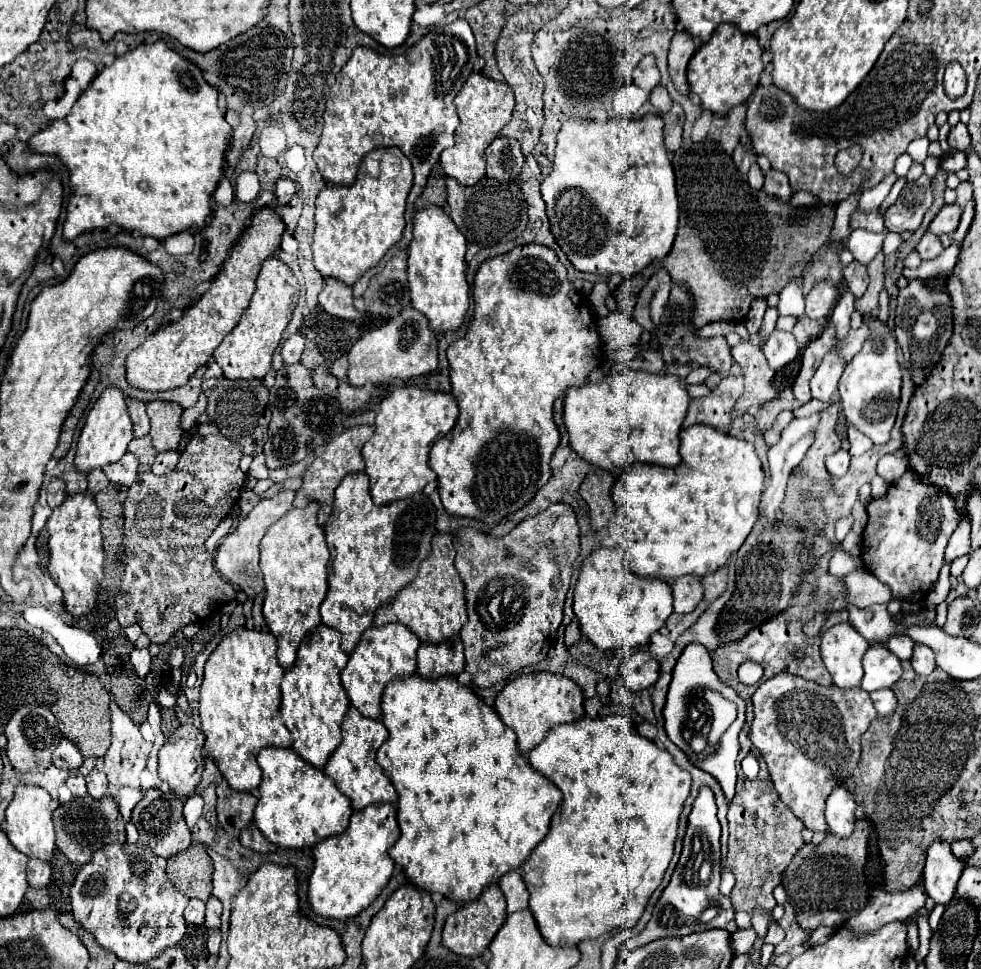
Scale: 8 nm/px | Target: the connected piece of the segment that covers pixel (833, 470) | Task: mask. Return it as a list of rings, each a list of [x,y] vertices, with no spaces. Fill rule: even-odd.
[[[838,450],[836,454],[832,454],[832,456],[826,458],[826,468],[828,468],[830,474],[834,474],[834,476],[846,474],[846,472],[848,472],[848,464],[850,464],[850,456],[848,456],[848,452],[844,452],[844,450]]]

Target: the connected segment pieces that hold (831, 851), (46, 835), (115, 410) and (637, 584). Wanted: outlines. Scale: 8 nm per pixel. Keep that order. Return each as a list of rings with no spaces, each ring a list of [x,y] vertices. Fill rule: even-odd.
[[[862,818],[856,822],[850,838],[836,838],[834,834],[826,834],[826,838],[818,846],[804,844],[798,850],[792,864],[782,874],[782,884],[802,928],[806,930],[814,930],[818,926],[838,928],[866,906],[868,886],[864,878],[864,864],[870,832],[870,822]]]
[[[24,786],[16,788],[14,800],[6,808],[4,830],[12,846],[26,854],[28,858],[40,858],[50,862],[54,856],[54,824],[52,824],[52,810],[50,810],[50,794],[40,786]]]
[[[104,390],[102,396],[96,400],[94,408],[90,410],[86,424],[82,428],[78,448],[76,448],[76,458],[74,458],[76,470],[82,474],[88,474],[96,468],[104,468],[106,464],[116,462],[118,458],[122,458],[126,454],[132,438],[134,438],[132,422],[128,418],[124,396],[120,394],[120,390]]]
[[[596,548],[588,558],[584,558],[580,568],[580,578],[574,588],[572,610],[580,622],[580,632],[600,650],[612,648],[636,648],[650,642],[650,636],[658,632],[668,616],[672,614],[672,588],[664,580],[640,578],[624,566],[620,548]]]

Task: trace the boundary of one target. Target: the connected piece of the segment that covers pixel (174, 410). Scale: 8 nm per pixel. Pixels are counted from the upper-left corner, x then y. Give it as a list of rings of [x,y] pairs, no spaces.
[[[148,402],[148,416],[150,416],[150,438],[158,452],[176,450],[182,438],[180,416],[182,408],[172,402]]]

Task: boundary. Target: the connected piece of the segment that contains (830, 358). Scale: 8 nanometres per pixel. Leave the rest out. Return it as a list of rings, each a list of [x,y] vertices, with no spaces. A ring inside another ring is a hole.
[[[838,344],[824,356],[820,368],[816,370],[810,386],[812,386],[812,398],[816,400],[830,400],[832,394],[838,390],[838,380],[844,370],[844,362],[838,358]]]

